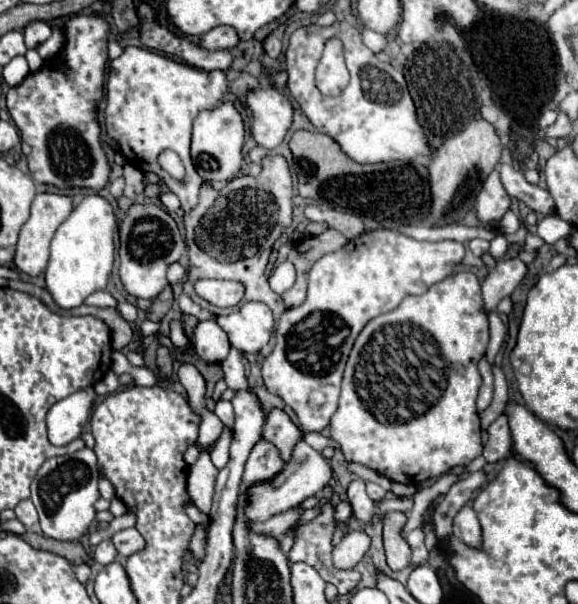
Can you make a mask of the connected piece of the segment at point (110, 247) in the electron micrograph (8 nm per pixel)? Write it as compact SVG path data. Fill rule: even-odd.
M100 195L84 197L72 215L58 227L50 245L50 261L44 277L46 289L60 309L80 307L88 295L106 287L114 263L114 231L114 211Z

